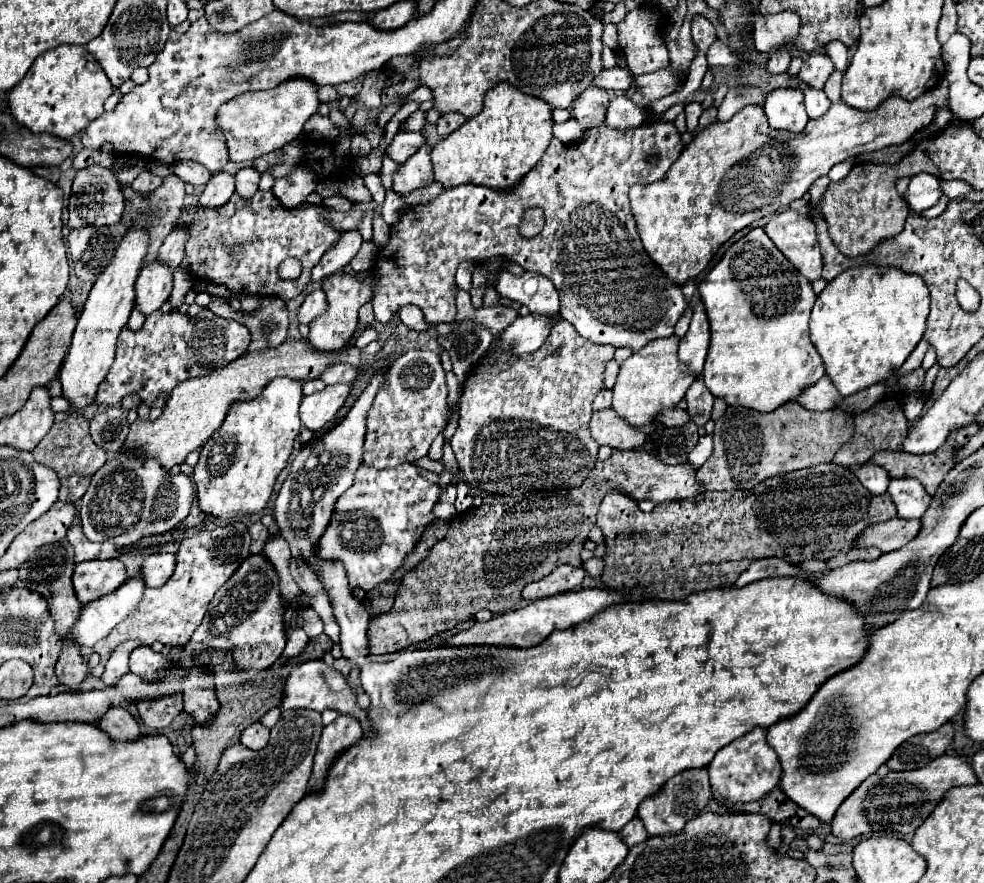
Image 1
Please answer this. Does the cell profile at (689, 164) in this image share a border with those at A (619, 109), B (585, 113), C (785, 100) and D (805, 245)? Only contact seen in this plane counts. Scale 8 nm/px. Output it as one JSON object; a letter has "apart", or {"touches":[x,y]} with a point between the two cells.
{"A":"apart","B":"apart","C":{"touches":[781,129]},"D":{"touches":[779,211]}}

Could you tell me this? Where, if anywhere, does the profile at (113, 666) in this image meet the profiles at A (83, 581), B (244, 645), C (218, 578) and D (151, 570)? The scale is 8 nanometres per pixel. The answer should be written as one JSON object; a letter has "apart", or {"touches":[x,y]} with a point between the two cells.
{"A":"apart","B":{"touches":[129,655]},"C":{"touches":[119,646]},"D":"apart"}

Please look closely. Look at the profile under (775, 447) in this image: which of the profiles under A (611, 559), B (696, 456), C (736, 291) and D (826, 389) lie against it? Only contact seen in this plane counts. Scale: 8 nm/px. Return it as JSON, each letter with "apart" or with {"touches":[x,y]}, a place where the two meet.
{"A":{"touches":[766,478]},"B":{"touches":[710,454]},"C":{"touches":[758,410]},"D":{"touches":[812,410]}}

